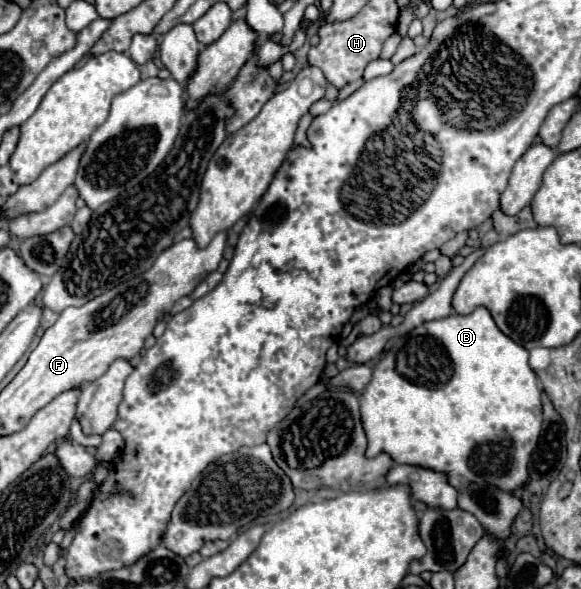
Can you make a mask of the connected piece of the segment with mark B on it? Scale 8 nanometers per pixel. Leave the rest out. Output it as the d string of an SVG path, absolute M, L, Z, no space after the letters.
M475 308L471 314L467 316L449 316L449 318L441 318L441 320L431 320L425 322L417 328L413 328L409 334L401 336L395 340L395 344L391 346L389 352L385 352L379 362L373 368L373 378L371 382L365 386L365 390L359 396L361 402L361 422L365 426L365 434L367 434L367 450L365 456L367 458L375 458L377 454L385 452L393 458L393 462L397 464L411 464L411 466L429 466L429 470L441 470L445 474L449 474L449 482L453 482L453 488L457 488L459 492L465 490L469 484L479 484L479 486L497 486L499 490L505 492L513 492L519 486L529 482L529 458L537 446L539 440L539 432L541 432L541 388L539 388L539 380L537 374L529 368L527 364L529 352L523 346L517 346L509 336L505 336L493 322L491 314L487 308Z

